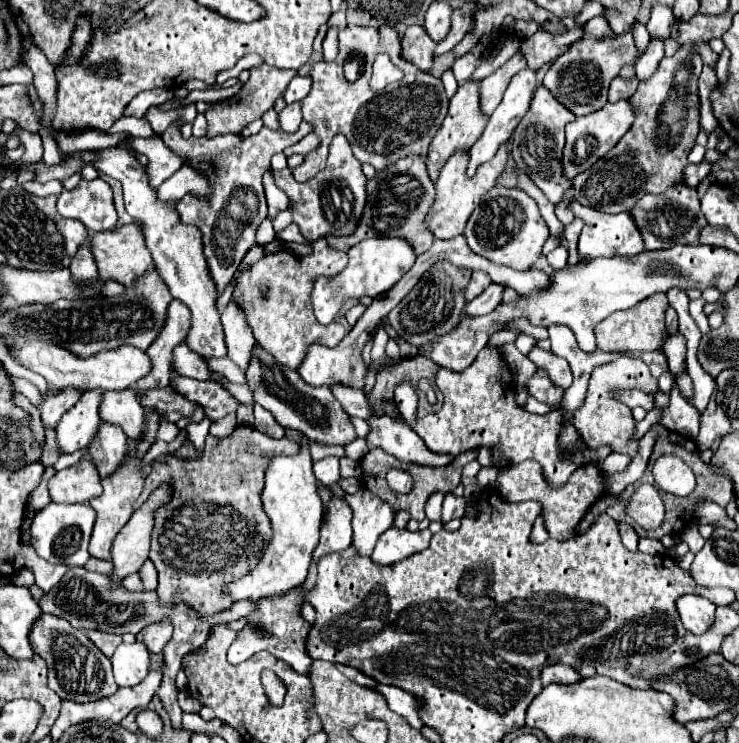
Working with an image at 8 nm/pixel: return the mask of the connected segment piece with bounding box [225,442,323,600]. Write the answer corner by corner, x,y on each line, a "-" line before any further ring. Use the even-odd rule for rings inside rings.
301,444
301,452
297,456
275,456
267,468
265,490
263,490
263,508
273,522
273,540
259,560
257,568
249,572
245,578
235,580
225,586
225,592
231,594
233,600
243,598
265,598
283,594
295,586
301,586
307,578
307,570
311,564
311,554
319,542
321,514
323,506
317,496
317,484
313,476
313,460
307,444

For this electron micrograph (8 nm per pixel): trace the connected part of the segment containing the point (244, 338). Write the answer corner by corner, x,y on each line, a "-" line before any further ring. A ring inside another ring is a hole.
229,302
229,306
221,314
221,324
225,330
225,344
227,344
227,356
243,370
247,372
247,366
251,362
251,350
255,350
257,340
253,338
253,332
243,316
243,312

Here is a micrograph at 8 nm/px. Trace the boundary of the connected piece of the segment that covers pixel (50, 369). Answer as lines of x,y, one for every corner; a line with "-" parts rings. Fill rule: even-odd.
25,342
19,350
9,348
9,352
23,366
41,374
49,382
49,386
55,390
67,388
67,386
75,386
81,390
93,390
93,388
125,390
125,388
135,386
135,382
139,378
145,378
153,366
147,352
143,352
135,346
119,346
117,350
97,352
89,358
79,358
79,356
71,354
69,350
55,346
55,344
47,344
47,342

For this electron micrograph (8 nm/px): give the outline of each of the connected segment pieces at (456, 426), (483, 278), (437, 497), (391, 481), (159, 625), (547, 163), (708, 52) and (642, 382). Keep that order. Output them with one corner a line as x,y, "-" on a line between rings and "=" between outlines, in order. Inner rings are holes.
483,348
471,368
463,372
451,372
441,368
437,372
437,388
441,390
443,404
437,412
427,414
425,418
417,420
417,392
415,386
403,382
395,388
395,400
399,412
409,422
409,426
425,440
427,448
439,454
457,456
467,452
469,448
491,448
493,456
501,462
503,468
515,466
523,460
537,460
543,468
543,476
551,488
563,486
569,476
577,470
575,464
563,460
557,450
557,434
561,428
563,418
559,418
561,410
553,410
547,414
531,414
523,410
515,402
515,380
511,374
501,370
501,350
497,348
=
473,272
473,276
471,276
471,282
469,282
469,286
467,286
467,290
465,290
465,296
467,296
467,302
469,300
473,300
475,296
479,296
487,286
491,284
491,278
489,278
489,274
485,274
485,272
=
437,492
437,494
431,494
427,506
425,506
425,512
427,512
427,518
431,522
441,522
441,506
443,506
443,492
=
389,470
387,472
387,484
393,492
399,492
399,494
407,494
411,492
411,486
413,486
413,478
405,472
405,470
=
163,620
163,622
153,622
145,626
137,634
137,640
143,640
151,652
163,652
171,636
173,636
173,624
169,620
=
539,86
535,90
533,102
521,124
513,132
513,150
511,156
515,164
531,176
531,180
543,190
543,194
553,202
559,204
565,196
565,190
571,186
569,180
563,180
561,174
561,152
565,146
565,124
575,120
575,114
571,114
545,86
=
698,42
695,44
695,48
697,52
699,51
704,64
714,68
718,60
718,55
711,50
710,46
704,42
=
615,360
609,364
597,366
593,370
585,404
579,408
579,412
575,412
575,428
579,430
581,439
588,448
597,450
599,446
611,446
613,452
623,452
629,456
637,454
639,440
633,438
637,422
631,414
631,408
623,406
623,402
619,402
615,396
617,390
633,390
633,388
643,390
651,396
655,396
659,392
659,384
651,376
651,372
647,370
647,364
643,360
-
593,434
605,434
605,438
597,440
597,438
593,438

